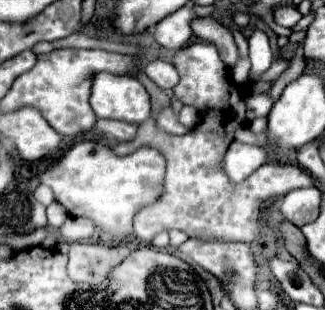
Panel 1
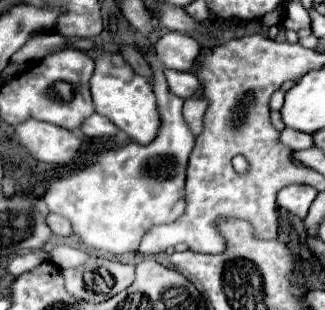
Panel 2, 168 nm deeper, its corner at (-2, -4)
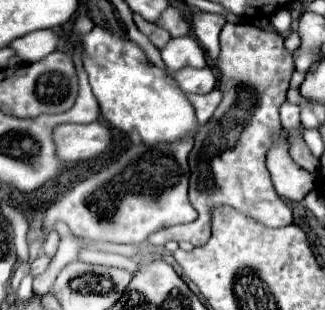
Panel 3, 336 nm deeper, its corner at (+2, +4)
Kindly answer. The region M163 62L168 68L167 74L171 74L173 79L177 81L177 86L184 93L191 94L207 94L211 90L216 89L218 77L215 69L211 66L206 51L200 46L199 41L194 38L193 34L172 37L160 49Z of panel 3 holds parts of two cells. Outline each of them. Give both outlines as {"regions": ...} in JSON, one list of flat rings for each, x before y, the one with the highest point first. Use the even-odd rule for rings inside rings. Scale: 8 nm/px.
{"regions":[[[193,34,172,37,160,49,163,62,168,68,167,74,180,71,181,68,203,68,210,64,206,51,200,46]],[[211,64,203,68,185,67,171,73,184,93,207,94,216,89,218,77]]]}

